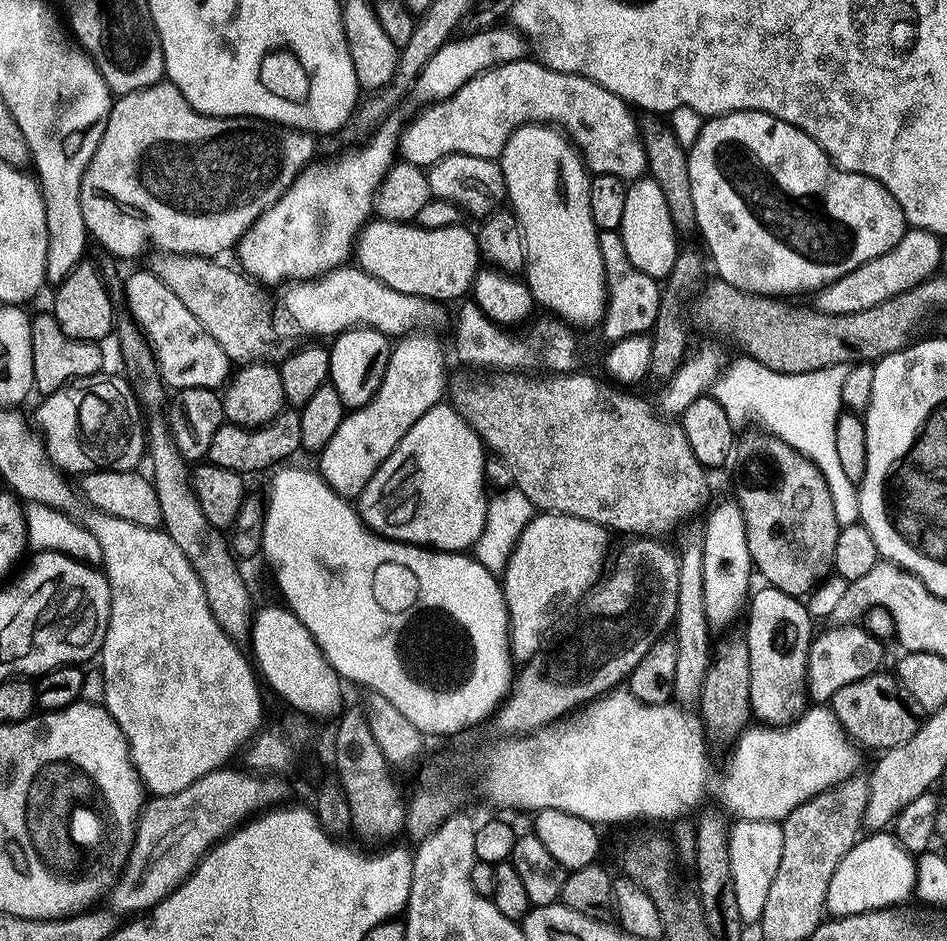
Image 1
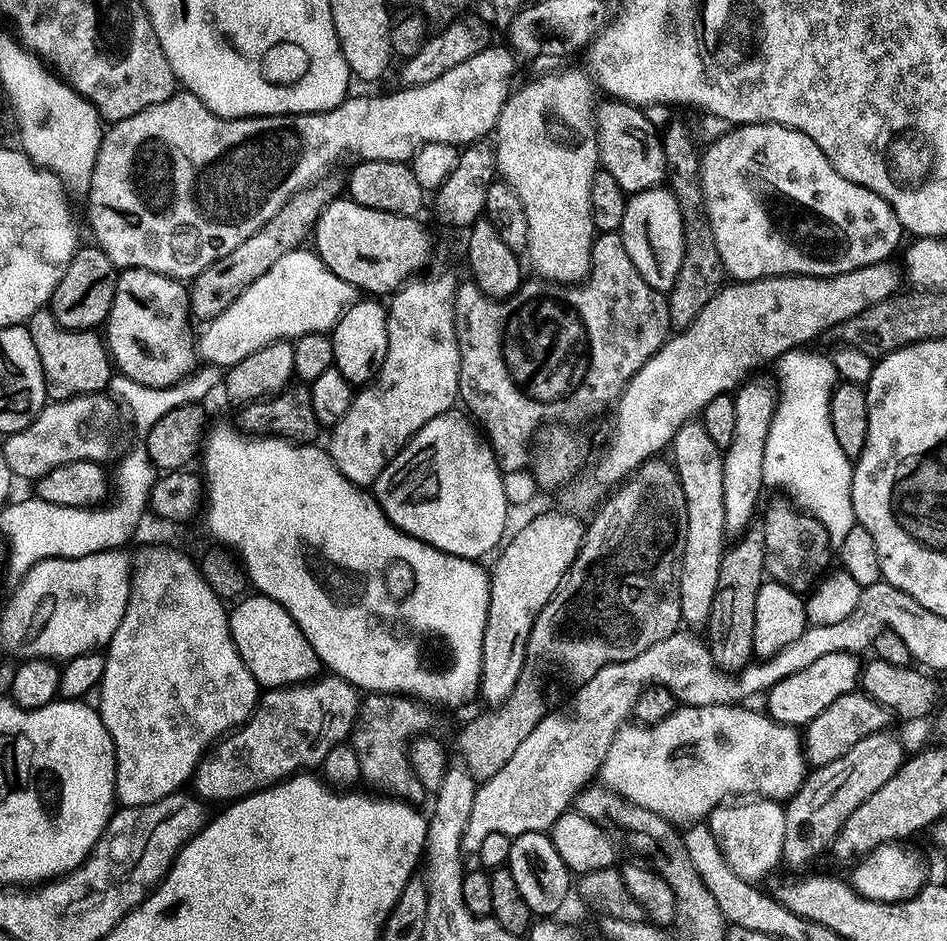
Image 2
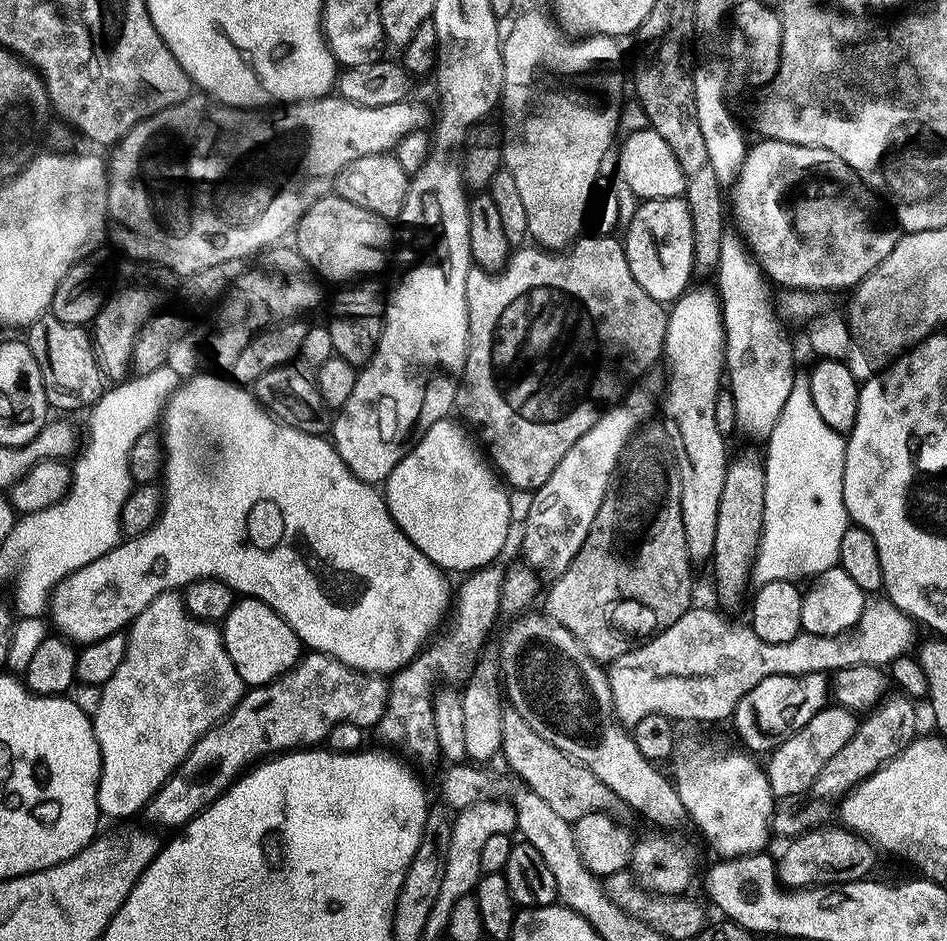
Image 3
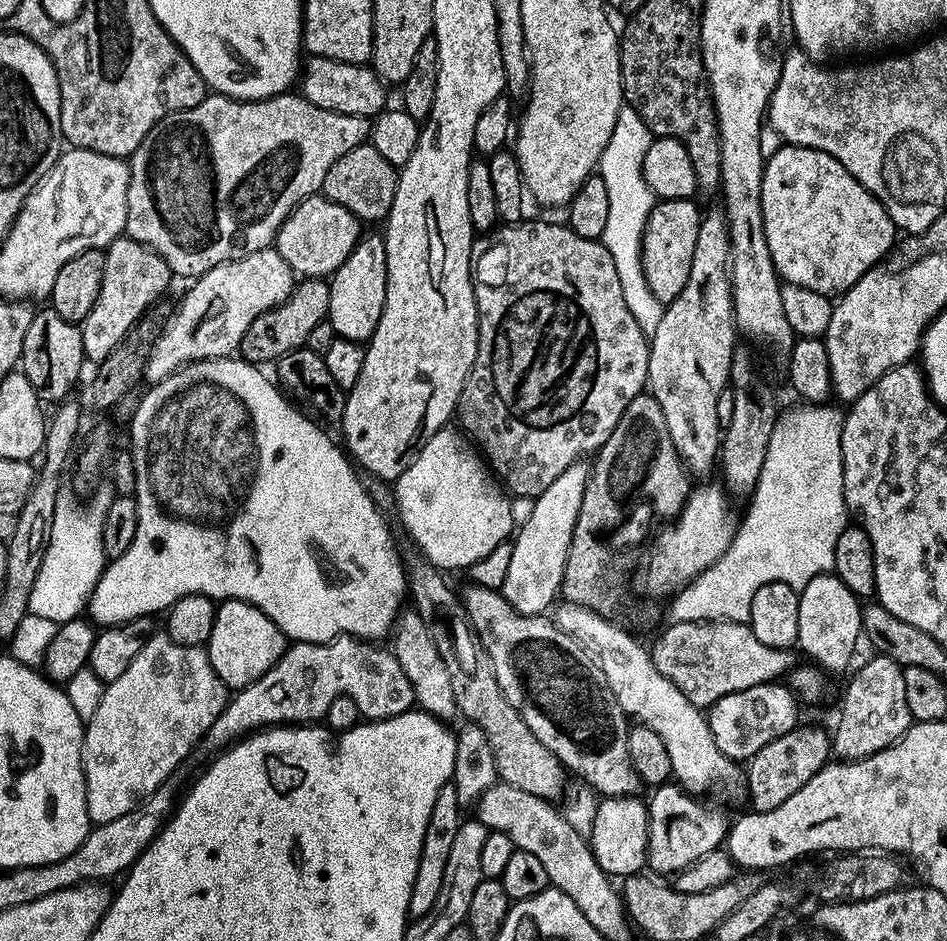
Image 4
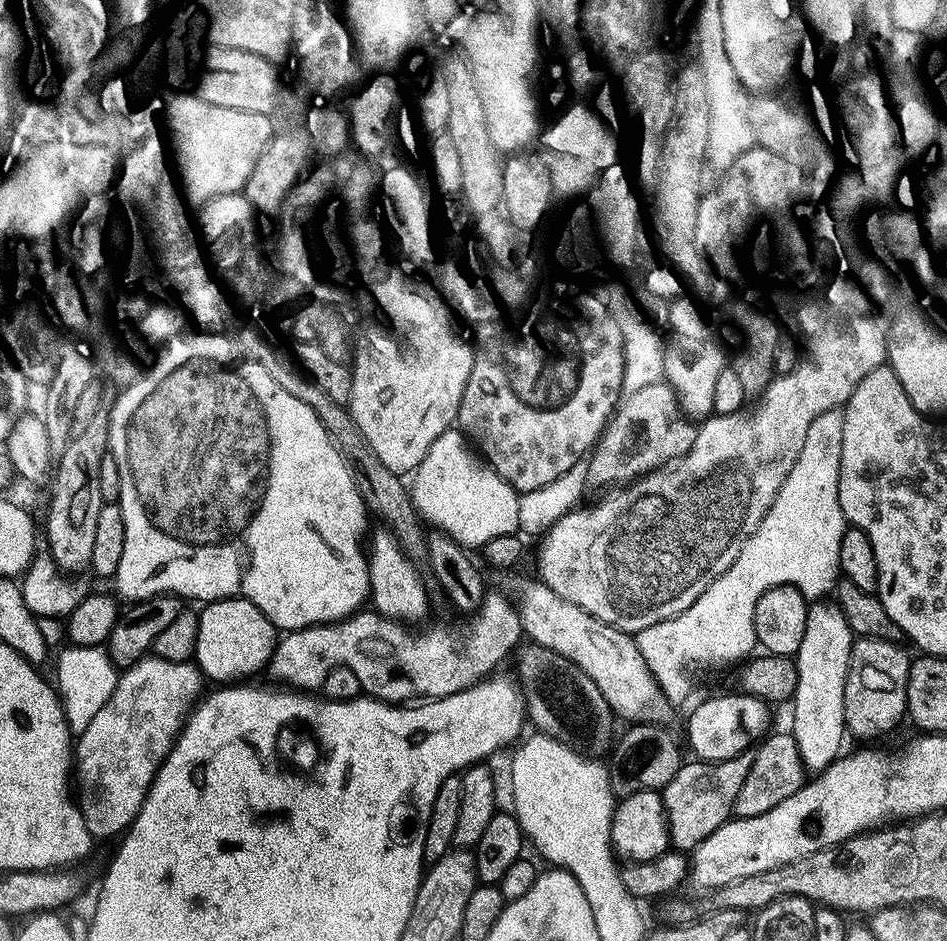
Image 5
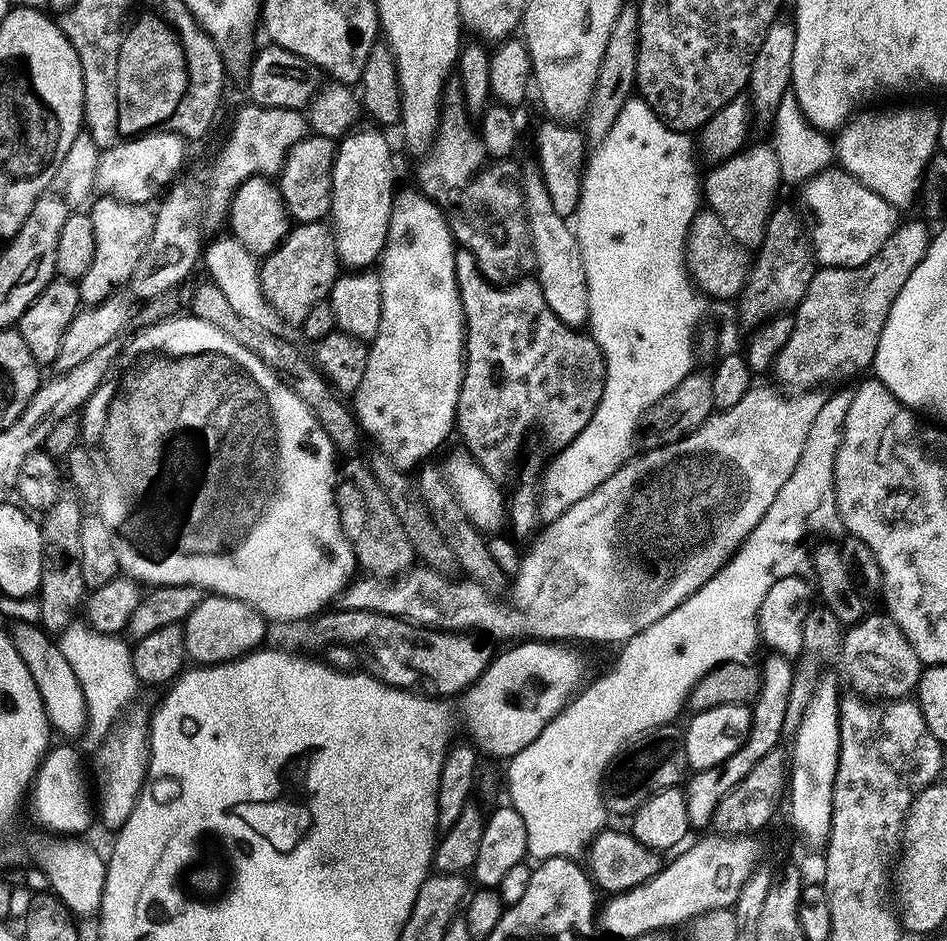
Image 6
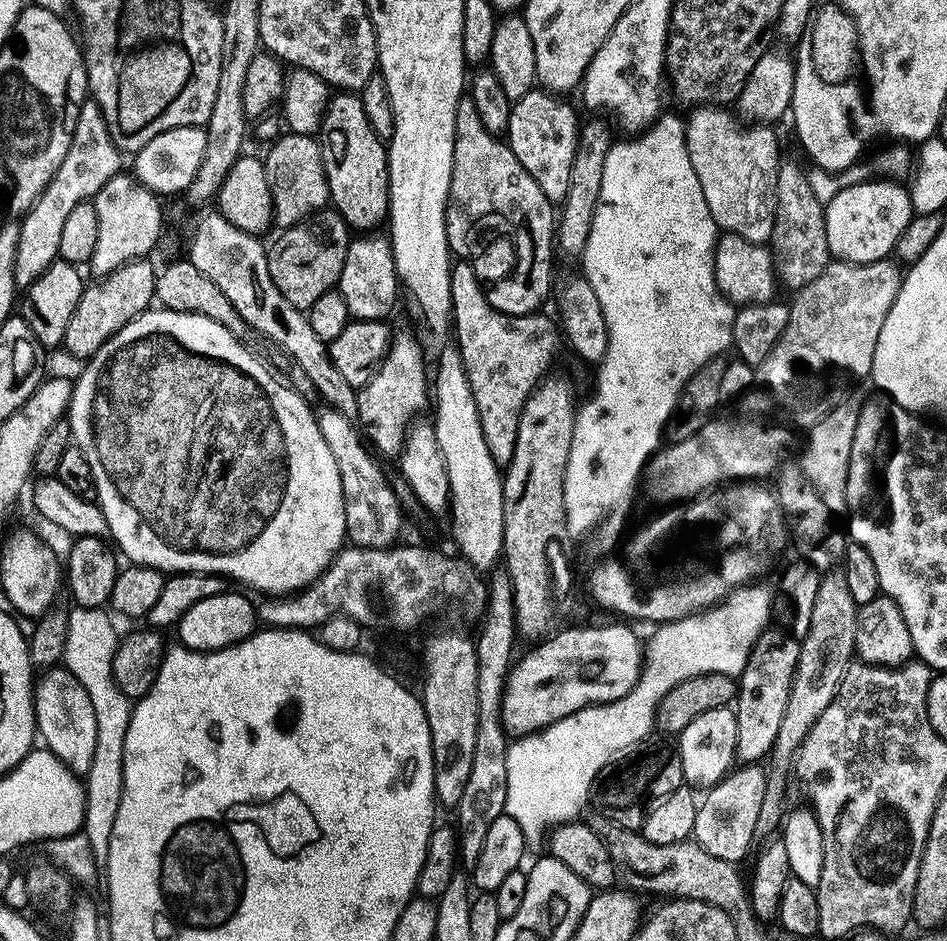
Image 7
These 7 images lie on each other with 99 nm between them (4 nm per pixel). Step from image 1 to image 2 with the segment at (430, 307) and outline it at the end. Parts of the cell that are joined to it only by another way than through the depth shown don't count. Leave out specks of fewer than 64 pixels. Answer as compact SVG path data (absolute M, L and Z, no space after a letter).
M301 246L295 248L290 254L282 254L258 282L251 286L246 286L242 294L218 318L207 321L204 333L198 339L198 356L205 365L215 366L221 370L234 367L238 362L242 362L247 355L254 354L255 351L262 350L267 344L276 341L295 342L299 336L305 336L311 332L331 333L336 323L340 321L340 316L349 304L357 299L357 289L353 288L350 282L342 282L338 274L331 272L322 262L322 258L317 256L315 251Z

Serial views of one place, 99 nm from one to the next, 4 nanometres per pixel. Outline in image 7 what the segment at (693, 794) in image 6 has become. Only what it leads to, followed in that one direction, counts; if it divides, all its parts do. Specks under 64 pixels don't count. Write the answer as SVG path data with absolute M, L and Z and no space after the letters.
M779 626L765 628L761 636L754 642L746 666L739 674L734 701L736 725L738 726L736 760L741 765L763 761L763 756L767 757L771 753L774 742L778 738L778 730L782 726L782 714L786 714L786 702L790 702L790 686L794 682L794 670L798 666L799 653L800 640Z

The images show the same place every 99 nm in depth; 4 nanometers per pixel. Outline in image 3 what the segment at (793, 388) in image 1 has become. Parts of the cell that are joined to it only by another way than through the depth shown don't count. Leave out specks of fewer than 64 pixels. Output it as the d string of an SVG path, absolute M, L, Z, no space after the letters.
M796 379L794 390L790 390L790 398L786 398L786 406L782 406L782 414L766 441L766 502L760 545L752 561L753 585L775 580L800 582L803 576L815 578L839 565L838 546L850 526L842 494L845 443L843 435L822 422L807 379Z

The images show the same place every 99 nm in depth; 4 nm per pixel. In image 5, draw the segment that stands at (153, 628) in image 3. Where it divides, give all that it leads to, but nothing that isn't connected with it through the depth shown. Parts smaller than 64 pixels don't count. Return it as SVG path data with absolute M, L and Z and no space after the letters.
M153 654L119 673L110 702L106 702L106 706L94 714L94 722L90 722L90 726L79 733L74 744L74 780L80 783L78 807L86 822L86 830L90 830L97 841L108 840L116 835L119 837L132 827L152 780L156 777L156 771L160 769L160 763L176 745L188 713L201 699L205 691L204 684L205 677L195 663L166 661Z

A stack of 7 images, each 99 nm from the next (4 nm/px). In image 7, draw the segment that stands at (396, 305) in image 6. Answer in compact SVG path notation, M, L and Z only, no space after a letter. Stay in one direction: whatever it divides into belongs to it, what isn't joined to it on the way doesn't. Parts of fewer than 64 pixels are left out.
M397 331L393 335L384 361L367 384L357 391L357 402L357 421L367 443L377 453L395 457L404 447L409 427L417 419L416 412L430 404L430 372L424 369L424 352L410 333Z

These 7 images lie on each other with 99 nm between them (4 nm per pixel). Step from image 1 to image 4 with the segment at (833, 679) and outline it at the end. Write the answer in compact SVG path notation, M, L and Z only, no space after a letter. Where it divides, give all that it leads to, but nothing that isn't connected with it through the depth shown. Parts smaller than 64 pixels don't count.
M773 682L726 694L726 698L718 698L718 702L707 709L706 715L718 750L734 762L747 762L762 746L797 727L796 708L798 704L791 691L783 683Z

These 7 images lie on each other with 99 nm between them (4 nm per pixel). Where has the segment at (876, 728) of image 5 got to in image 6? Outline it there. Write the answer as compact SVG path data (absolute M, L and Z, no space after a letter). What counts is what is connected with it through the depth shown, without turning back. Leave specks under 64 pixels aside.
M869 614L851 625L840 643L838 664L844 667L844 680L851 691L873 702L898 700L907 697L920 681L922 665L914 646L902 634L900 627L887 614Z

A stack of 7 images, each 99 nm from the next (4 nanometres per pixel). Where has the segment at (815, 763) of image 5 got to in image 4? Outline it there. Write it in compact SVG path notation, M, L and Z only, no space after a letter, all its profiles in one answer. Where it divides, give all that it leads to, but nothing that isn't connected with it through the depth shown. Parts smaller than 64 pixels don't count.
M832 572L816 575L799 593L797 645L821 669L828 672L844 669L862 636L863 609L859 597Z

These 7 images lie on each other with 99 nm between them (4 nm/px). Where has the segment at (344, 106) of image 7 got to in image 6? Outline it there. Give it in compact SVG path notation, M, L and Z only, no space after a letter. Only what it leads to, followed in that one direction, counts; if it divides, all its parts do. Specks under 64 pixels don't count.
M381 129L349 131L337 145L332 167L332 210L330 227L337 242L337 258L348 270L368 270L384 255L392 203L396 197L394 156Z

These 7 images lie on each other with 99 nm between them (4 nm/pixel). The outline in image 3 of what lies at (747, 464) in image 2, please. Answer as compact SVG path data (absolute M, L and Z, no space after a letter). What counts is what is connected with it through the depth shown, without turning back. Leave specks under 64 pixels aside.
M735 230L725 231L722 238L722 254L714 273L714 287L724 313L726 384L734 398L739 435L744 435L748 442L766 442L798 379L796 356L784 333L785 325L780 313L776 311L770 281L755 256L748 251L744 237Z

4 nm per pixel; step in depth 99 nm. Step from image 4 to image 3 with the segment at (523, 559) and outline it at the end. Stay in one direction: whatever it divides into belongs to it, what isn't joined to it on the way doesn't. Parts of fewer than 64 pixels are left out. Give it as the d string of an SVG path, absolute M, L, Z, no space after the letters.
M649 378L643 381L644 386L631 387L620 401L607 407L598 422L566 450L543 486L533 491L528 518L522 524L523 559L533 569L557 576L564 572L574 555L578 554L619 468L625 446L647 421L645 418L653 410L655 402L657 405L660 385Z

